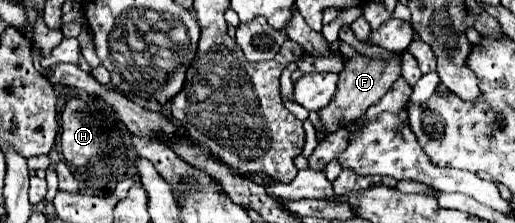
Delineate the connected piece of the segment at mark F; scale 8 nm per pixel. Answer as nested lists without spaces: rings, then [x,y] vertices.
[[[356,56],[352,58],[346,68],[340,72],[340,80],[338,80],[338,90],[334,94],[334,100],[322,108],[318,112],[322,128],[326,130],[326,134],[332,134],[340,128],[340,120],[358,120],[360,116],[364,116],[364,112],[368,110],[368,106],[376,104],[390,88],[392,84],[400,78],[400,58],[392,58],[392,60],[370,60],[366,56]]]

